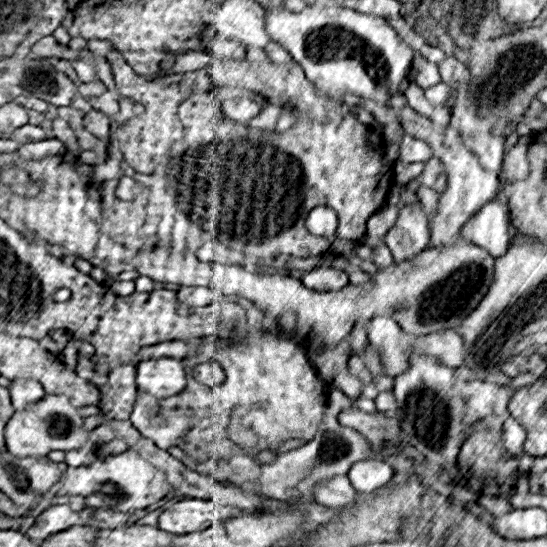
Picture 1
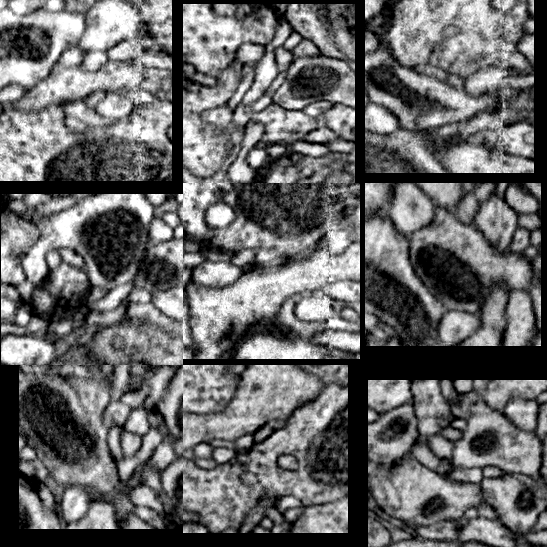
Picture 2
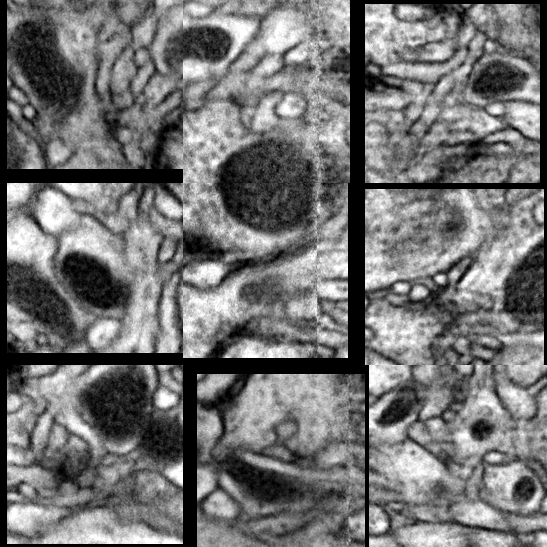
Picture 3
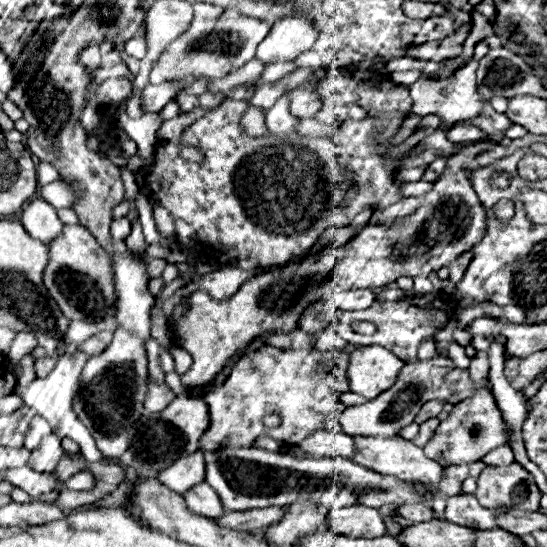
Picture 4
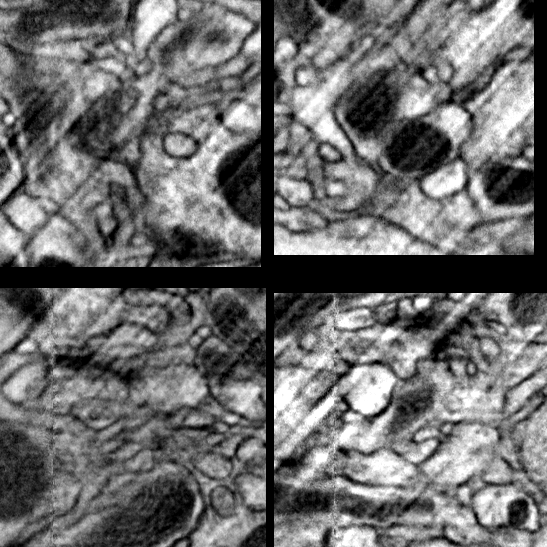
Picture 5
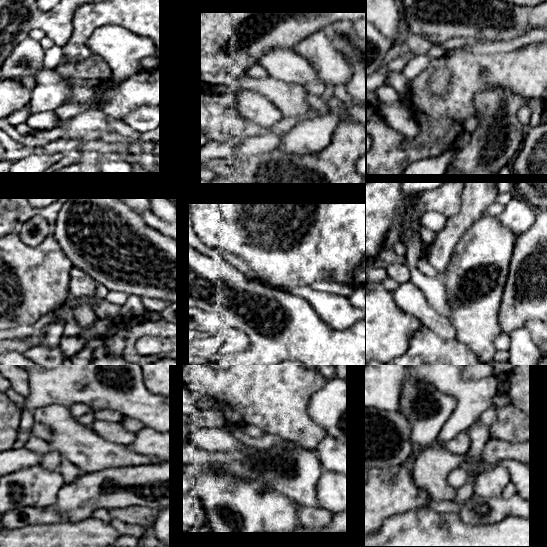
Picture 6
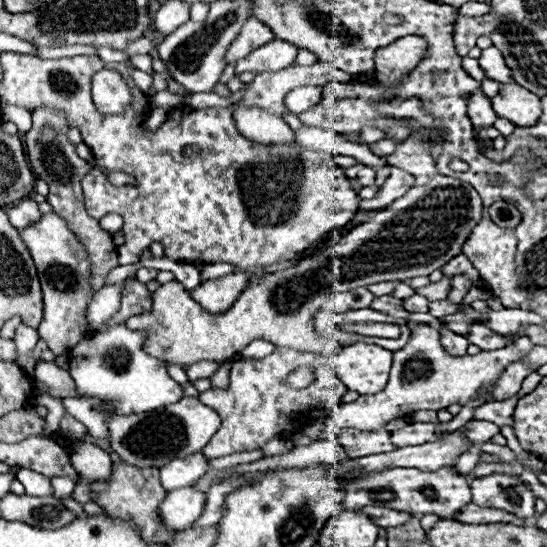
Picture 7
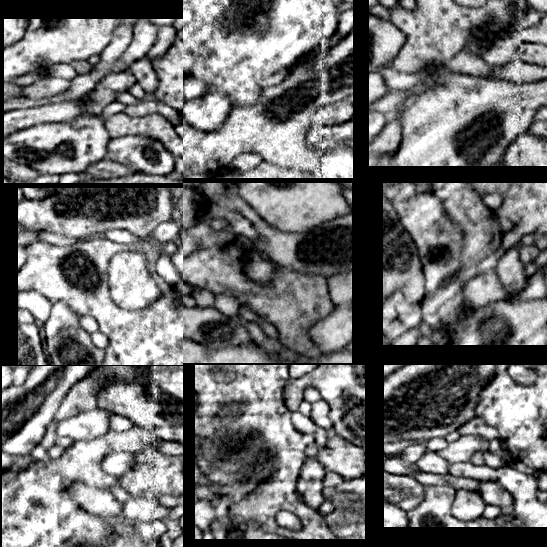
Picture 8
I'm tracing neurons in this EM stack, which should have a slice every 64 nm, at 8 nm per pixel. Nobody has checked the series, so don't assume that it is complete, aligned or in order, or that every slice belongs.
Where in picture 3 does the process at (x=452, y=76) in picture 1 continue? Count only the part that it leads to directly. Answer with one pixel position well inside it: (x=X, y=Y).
(x=111, y=50)

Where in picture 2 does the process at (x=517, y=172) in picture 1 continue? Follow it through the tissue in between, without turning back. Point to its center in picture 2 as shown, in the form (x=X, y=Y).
(x=48, y=499)

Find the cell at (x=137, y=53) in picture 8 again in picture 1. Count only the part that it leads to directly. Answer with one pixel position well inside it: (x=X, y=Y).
(x=12, y=358)

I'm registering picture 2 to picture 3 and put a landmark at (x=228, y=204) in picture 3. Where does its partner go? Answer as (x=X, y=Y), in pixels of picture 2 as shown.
(x=240, y=206)

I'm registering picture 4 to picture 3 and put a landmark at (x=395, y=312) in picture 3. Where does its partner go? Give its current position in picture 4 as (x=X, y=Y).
(x=399, y=306)

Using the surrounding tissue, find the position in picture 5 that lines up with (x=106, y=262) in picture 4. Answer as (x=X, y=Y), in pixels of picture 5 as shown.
(x=93, y=255)

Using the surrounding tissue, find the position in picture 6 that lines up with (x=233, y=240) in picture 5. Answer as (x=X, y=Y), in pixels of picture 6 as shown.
(x=307, y=268)

